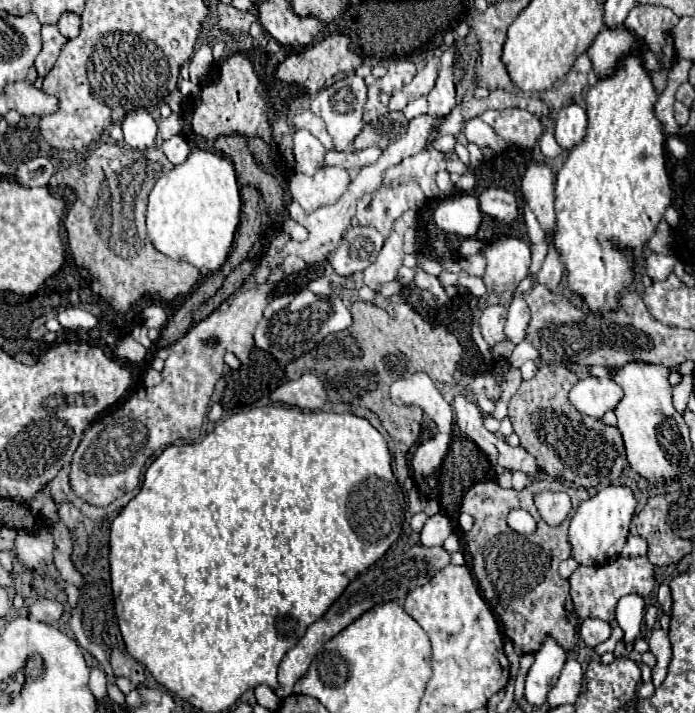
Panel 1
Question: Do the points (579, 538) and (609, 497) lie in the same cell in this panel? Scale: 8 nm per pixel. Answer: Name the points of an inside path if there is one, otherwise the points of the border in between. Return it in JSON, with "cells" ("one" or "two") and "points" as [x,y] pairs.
{"cells":"one","points":[[583,539]]}

